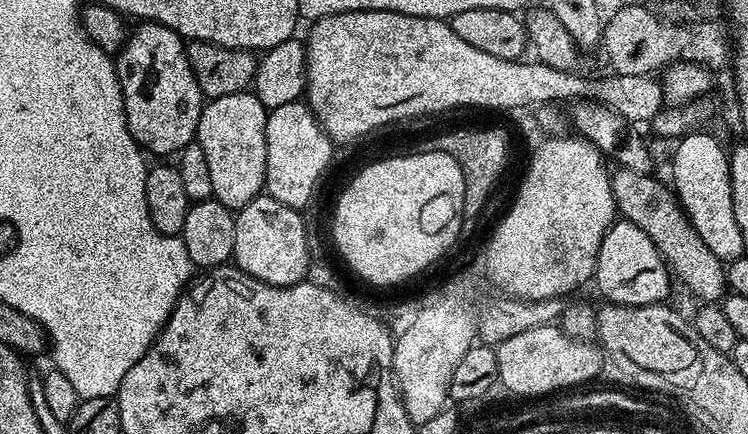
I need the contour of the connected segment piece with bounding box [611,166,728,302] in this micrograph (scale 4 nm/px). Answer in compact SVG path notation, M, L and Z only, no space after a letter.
M620 166L611 173L612 193L616 198L619 215L636 224L654 242L668 265L671 275L680 280L697 296L700 302L723 301L728 288L728 273L725 261L719 260L710 251L710 246L698 238L698 230L688 221L688 215L676 199L675 191L647 171Z

